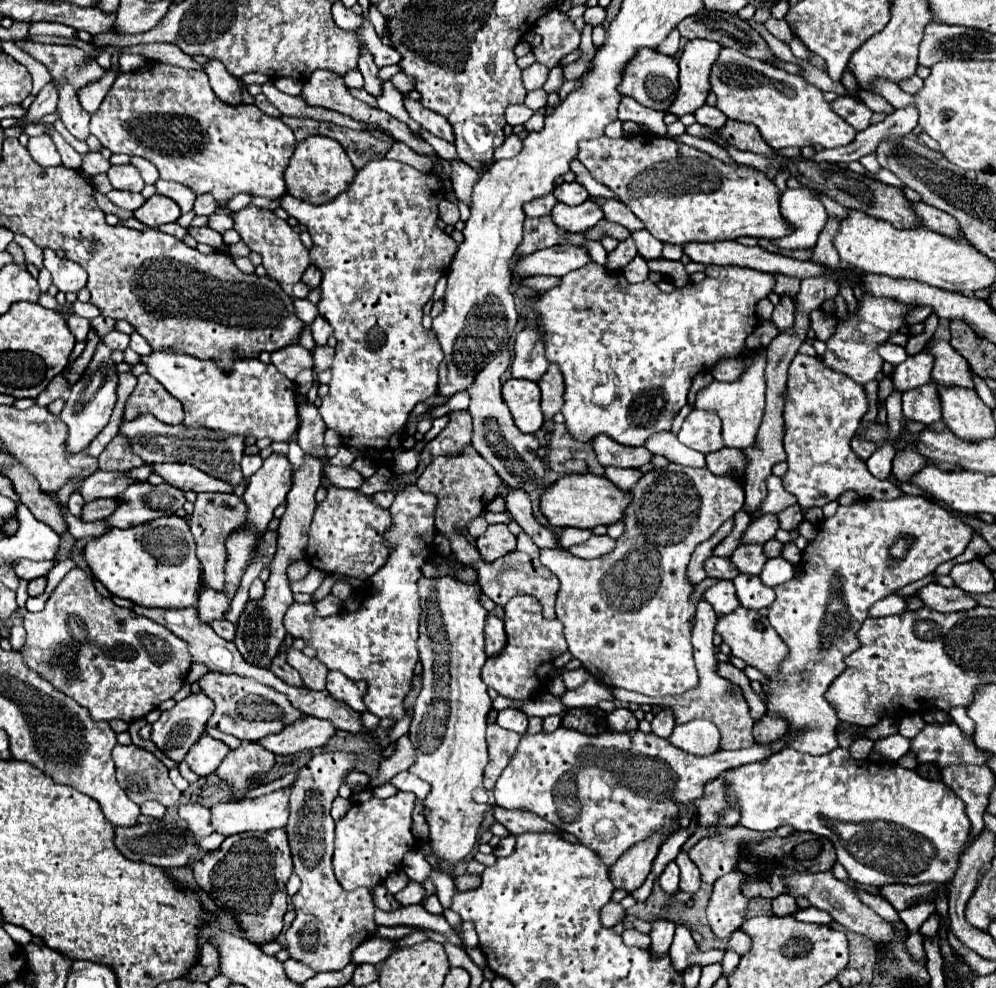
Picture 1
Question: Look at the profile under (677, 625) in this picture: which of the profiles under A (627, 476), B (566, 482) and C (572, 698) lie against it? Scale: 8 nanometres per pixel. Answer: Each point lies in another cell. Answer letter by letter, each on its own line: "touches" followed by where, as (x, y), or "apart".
A: touches (636, 482)
B: touches (626, 506)
C: touches (600, 680)

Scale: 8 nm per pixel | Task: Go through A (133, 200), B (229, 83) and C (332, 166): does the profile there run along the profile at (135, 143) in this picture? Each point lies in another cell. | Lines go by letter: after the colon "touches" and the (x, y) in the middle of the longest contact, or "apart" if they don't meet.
A: apart
B: touches (215, 93)
C: touches (286, 168)

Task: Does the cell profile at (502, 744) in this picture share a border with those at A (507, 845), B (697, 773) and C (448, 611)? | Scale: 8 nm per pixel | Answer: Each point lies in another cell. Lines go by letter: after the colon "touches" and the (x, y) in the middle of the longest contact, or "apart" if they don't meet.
A: apart
B: touches (508, 762)
C: touches (487, 756)

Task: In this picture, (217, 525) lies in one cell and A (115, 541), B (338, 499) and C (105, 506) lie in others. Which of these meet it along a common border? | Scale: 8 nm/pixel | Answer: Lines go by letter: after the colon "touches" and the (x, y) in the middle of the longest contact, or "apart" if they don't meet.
A: touches (195, 550)
B: apart
C: apart

